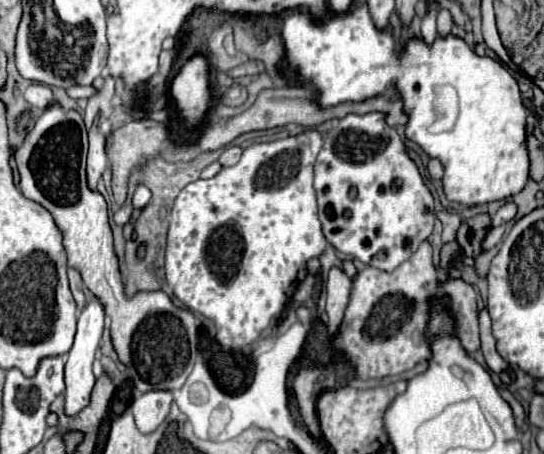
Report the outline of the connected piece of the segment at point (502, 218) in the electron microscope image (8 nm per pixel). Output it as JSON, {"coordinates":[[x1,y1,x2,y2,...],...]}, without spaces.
{"coordinates":[[507,201,507,203,501,205,499,211,493,215,493,227,501,225,501,223,507,223,507,221,511,221,513,217,515,217,515,205]]}

